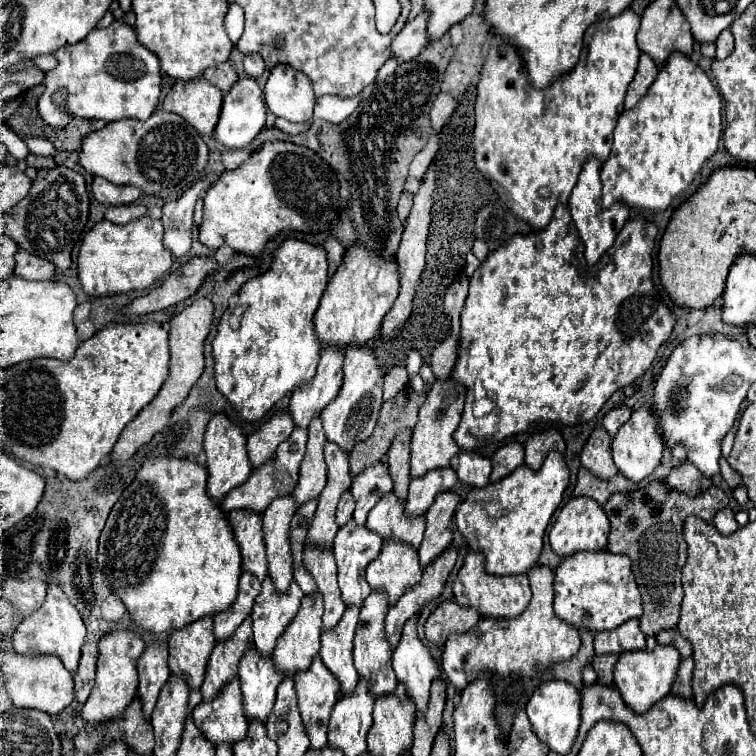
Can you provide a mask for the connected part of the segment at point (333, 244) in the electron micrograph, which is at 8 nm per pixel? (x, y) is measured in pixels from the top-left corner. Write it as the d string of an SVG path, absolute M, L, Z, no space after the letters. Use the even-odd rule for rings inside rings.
M326 236L324 240L324 248L328 252L328 276L332 276L336 272L336 268L342 264L342 256L346 252L346 248L340 244L338 238L334 236Z

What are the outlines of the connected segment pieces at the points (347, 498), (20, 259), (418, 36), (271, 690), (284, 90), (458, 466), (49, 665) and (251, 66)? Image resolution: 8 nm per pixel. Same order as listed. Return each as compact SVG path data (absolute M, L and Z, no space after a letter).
M348 490L348 492L342 494L340 504L338 504L338 510L336 510L336 522L338 522L338 526L346 524L352 518L352 512L354 512L354 496Z
M26 250L16 252L16 268L14 274L26 280L50 280L56 272L56 266L44 258L32 256Z
M422 10L422 14L410 20L392 42L392 56L400 56L402 62L416 58L428 44L426 26L428 26L428 10Z
M250 648L244 652L244 660L240 660L240 682L242 682L242 694L244 694L244 712L248 720L262 720L266 722L268 714L272 712L274 700L276 700L276 688L284 680L272 668L272 656L264 660L256 648Z
M278 64L264 86L264 96L268 110L274 116L286 118L290 122L310 122L314 110L314 90L312 82L304 72L296 72L284 64Z
M460 450L456 454L456 458L452 460L452 468L458 472L460 482L464 482L468 486L482 488L482 486L488 484L492 462L490 462L490 458L482 456L480 452L464 452L464 450Z
M6 652L2 656L2 662L4 662L4 672L6 672L6 688L12 696L14 706L36 708L40 712L56 716L74 700L72 674L64 668L62 660L58 660L56 656L26 658L14 652Z
M246 54L244 56L244 70L246 74L250 74L252 78L258 78L266 68L264 68L264 60L260 54Z

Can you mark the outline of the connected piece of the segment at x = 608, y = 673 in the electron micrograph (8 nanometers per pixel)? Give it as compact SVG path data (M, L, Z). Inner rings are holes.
M616 654L594 656L594 670L596 670L596 676L598 676L598 682L600 682L600 684L604 684L604 686L610 686L610 684L612 684L616 660L618 660Z

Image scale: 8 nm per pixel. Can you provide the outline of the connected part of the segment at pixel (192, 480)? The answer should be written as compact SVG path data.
M146 458L132 484L124 488L112 506L100 534L98 568L126 604L130 618L150 632L164 634L204 616L214 616L230 608L238 596L238 580L242 574L240 548L236 548L236 538L232 536L232 528L228 528L228 516L220 512L218 500L212 500L206 492L206 476L208 470L188 458Z

